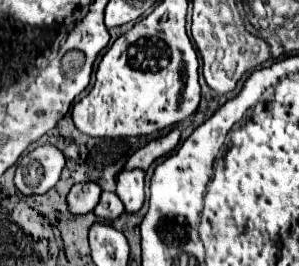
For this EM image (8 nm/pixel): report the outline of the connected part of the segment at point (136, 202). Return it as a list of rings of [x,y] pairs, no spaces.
[[[140,169],[122,171],[118,177],[116,195],[124,203],[126,213],[138,213],[144,203],[144,173]]]

